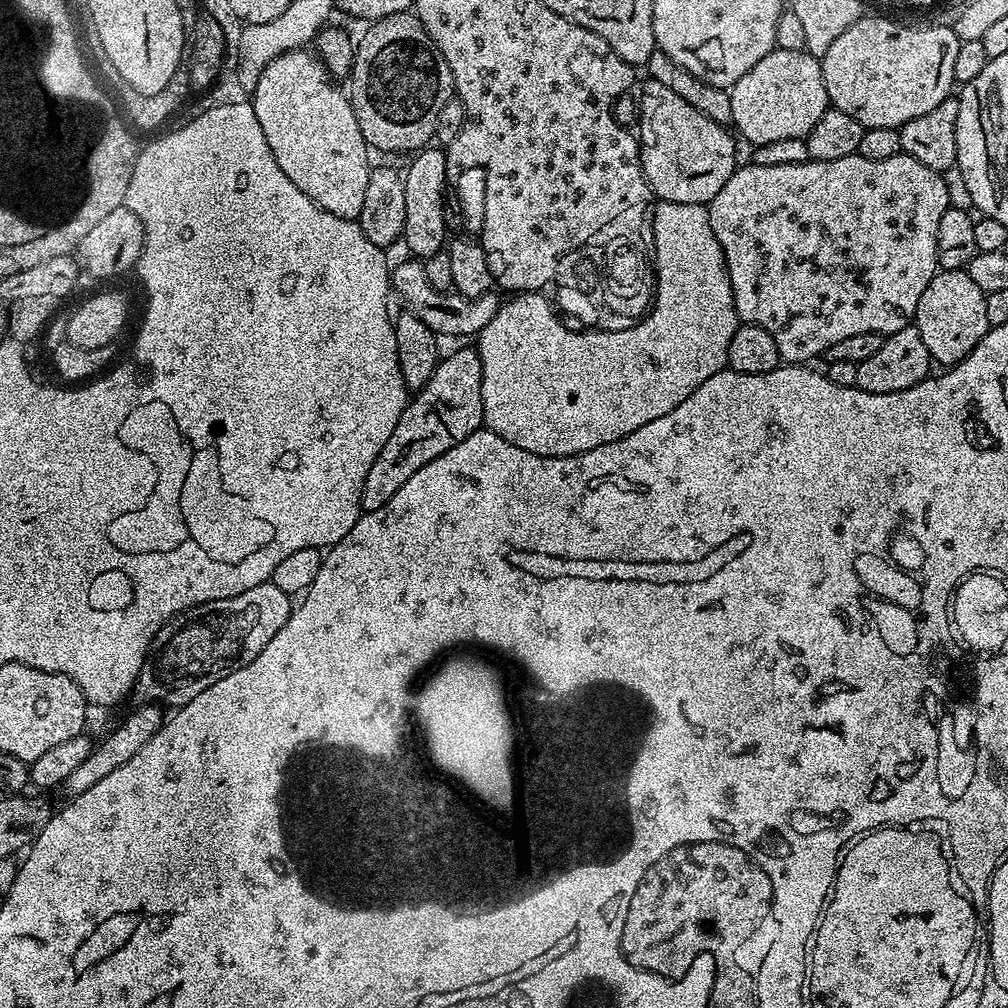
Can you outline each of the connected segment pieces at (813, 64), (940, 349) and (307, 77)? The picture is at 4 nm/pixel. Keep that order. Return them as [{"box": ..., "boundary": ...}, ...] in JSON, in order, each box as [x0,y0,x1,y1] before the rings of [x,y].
[{"box":[730,48,830,146],"boundary":[[[776,48],[766,54],[754,70],[746,70],[730,91],[732,124],[735,131],[741,137],[744,135],[752,146],[778,142],[782,138],[803,140],[810,130],[814,130],[814,122],[818,122],[818,118],[822,118],[824,111],[830,107],[820,60],[806,50],[799,52]]]},{"box":[914,268,989,366],"boundary":[[[946,268],[937,271],[936,277],[918,298],[914,326],[922,334],[922,342],[933,361],[940,366],[951,366],[964,360],[982,342],[989,330],[986,318],[986,294],[978,290],[974,278],[964,268]]]},{"box":[250,50,370,220],"boundary":[[[297,50],[282,53],[262,70],[257,84],[250,91],[250,103],[262,134],[266,134],[266,146],[274,154],[274,162],[282,166],[282,174],[310,198],[322,210],[338,218],[356,220],[366,199],[366,182],[370,171],[368,152],[370,146],[364,140],[362,130],[354,118],[354,110],[347,95],[335,88],[333,77],[311,51]]]}]

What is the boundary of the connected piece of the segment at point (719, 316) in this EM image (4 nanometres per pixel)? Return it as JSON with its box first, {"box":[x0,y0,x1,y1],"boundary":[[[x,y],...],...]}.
{"box":[474,202,738,456],"boundary":[[[660,202],[655,206],[657,208],[651,213],[651,218],[657,223],[657,243],[659,244],[660,249],[660,308],[656,310],[656,316],[652,316],[652,320],[648,320],[643,328],[637,328],[635,331],[623,335],[574,336],[573,327],[569,326],[561,319],[557,309],[554,307],[553,301],[549,299],[549,297],[547,300],[547,298],[544,297],[544,294],[541,294],[540,292],[522,292],[513,295],[511,298],[508,298],[508,300],[505,299],[503,303],[501,303],[500,309],[494,314],[494,318],[490,318],[490,322],[486,322],[486,326],[480,331],[474,347],[476,351],[480,353],[480,361],[482,362],[483,427],[490,429],[494,434],[498,434],[498,438],[506,438],[506,442],[510,442],[510,446],[518,446],[521,450],[530,450],[530,454],[538,454],[539,456],[577,456],[586,450],[594,450],[594,446],[606,446],[606,442],[618,442],[618,438],[626,438],[626,434],[638,430],[638,426],[646,426],[646,422],[654,422],[654,418],[662,418],[662,414],[670,414],[670,410],[674,410],[674,406],[678,406],[681,402],[686,402],[686,398],[690,398],[690,394],[694,394],[694,390],[698,390],[698,386],[702,386],[702,382],[706,382],[706,378],[710,378],[714,374],[725,371],[728,362],[728,351],[730,350],[730,338],[734,338],[734,334],[736,333],[738,317],[736,315],[736,307],[734,306],[734,294],[732,293],[730,278],[728,277],[728,267],[724,261],[724,251],[718,242],[718,238],[714,238],[714,230],[710,230],[710,214],[708,213],[708,209],[703,204],[666,204]]]}

